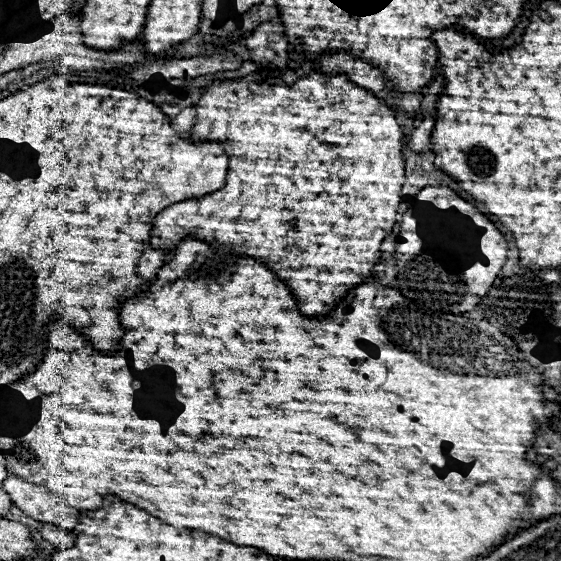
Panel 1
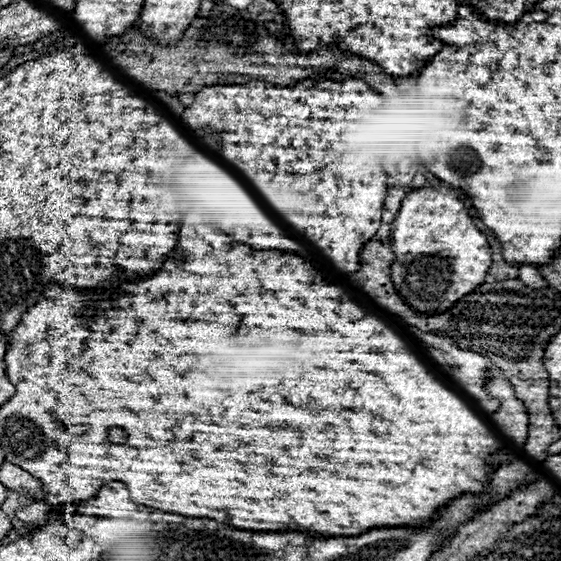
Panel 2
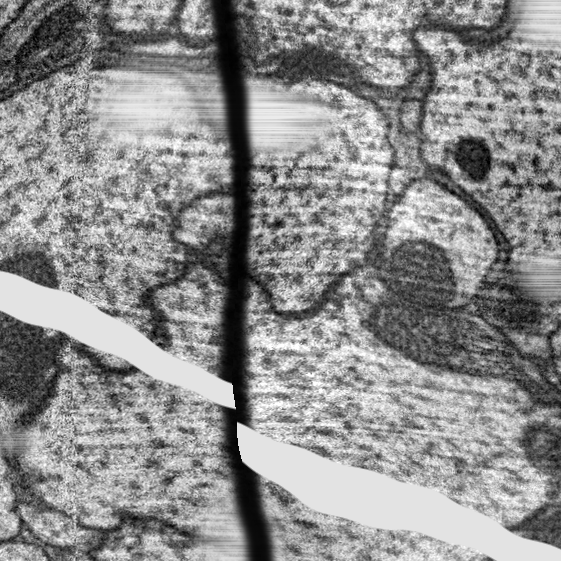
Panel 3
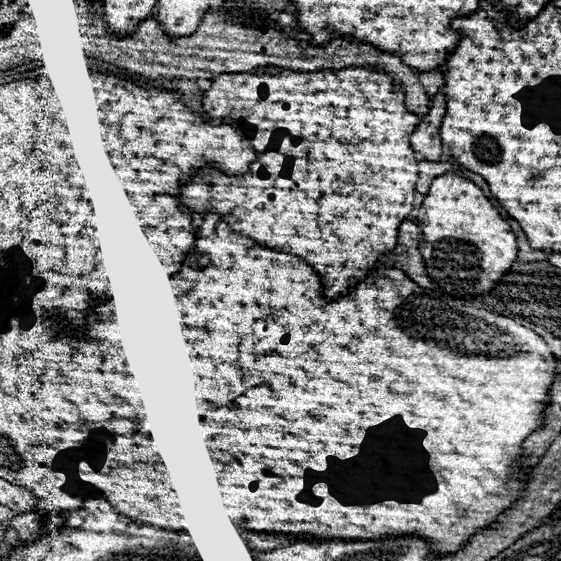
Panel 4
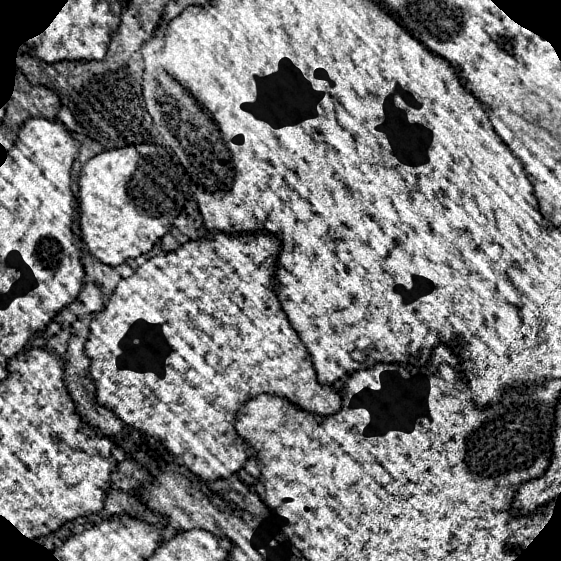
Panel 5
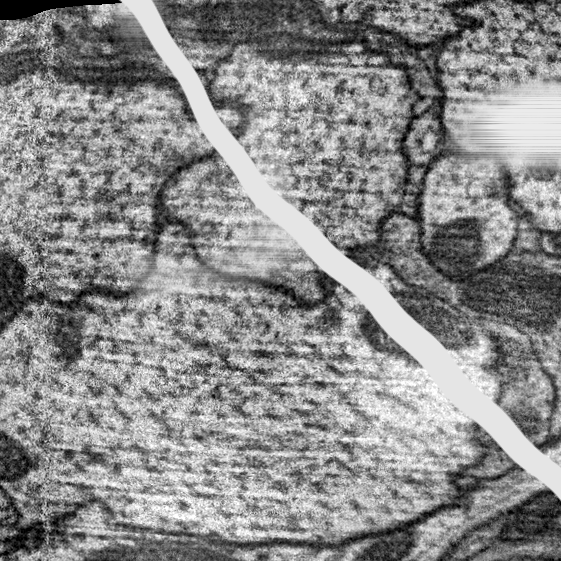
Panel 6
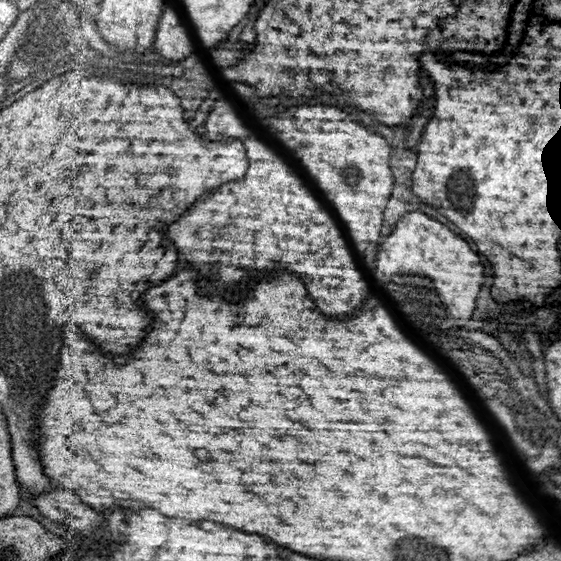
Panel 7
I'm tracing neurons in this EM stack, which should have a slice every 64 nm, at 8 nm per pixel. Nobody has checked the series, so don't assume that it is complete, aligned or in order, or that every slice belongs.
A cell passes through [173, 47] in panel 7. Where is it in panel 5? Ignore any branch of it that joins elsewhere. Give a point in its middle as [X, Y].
[188, 558]

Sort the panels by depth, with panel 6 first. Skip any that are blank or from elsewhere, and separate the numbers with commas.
6, 2, 4, 5, 1, 3, 7

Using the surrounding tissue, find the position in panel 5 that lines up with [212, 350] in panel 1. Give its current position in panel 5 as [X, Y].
[378, 270]

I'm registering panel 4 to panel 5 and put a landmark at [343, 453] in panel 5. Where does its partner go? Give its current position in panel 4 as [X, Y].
[139, 180]

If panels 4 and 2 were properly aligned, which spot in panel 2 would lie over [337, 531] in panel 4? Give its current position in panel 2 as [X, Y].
[319, 533]

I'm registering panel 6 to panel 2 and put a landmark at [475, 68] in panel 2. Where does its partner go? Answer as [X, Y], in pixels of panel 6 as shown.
[498, 46]

